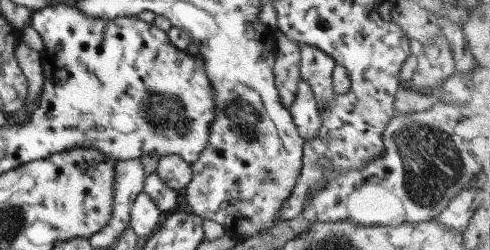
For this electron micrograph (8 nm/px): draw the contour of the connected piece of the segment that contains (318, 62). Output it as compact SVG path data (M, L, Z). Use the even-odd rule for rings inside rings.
M305 43L297 46L300 54L300 78L310 86L319 114L324 111L324 107L328 107L328 103L334 101L336 93L332 90L331 73L336 63L317 47Z

